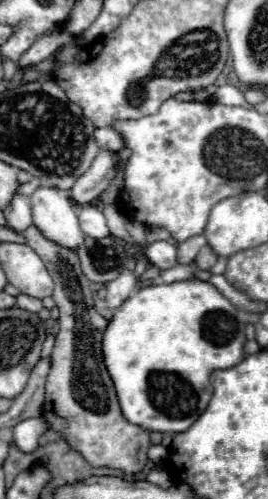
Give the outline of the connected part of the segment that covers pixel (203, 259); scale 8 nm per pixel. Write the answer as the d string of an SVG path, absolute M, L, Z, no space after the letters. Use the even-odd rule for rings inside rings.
M205 245L205 247L199 251L195 263L197 263L199 269L207 269L207 271L209 271L209 269L217 263L217 253L215 253L209 245Z

